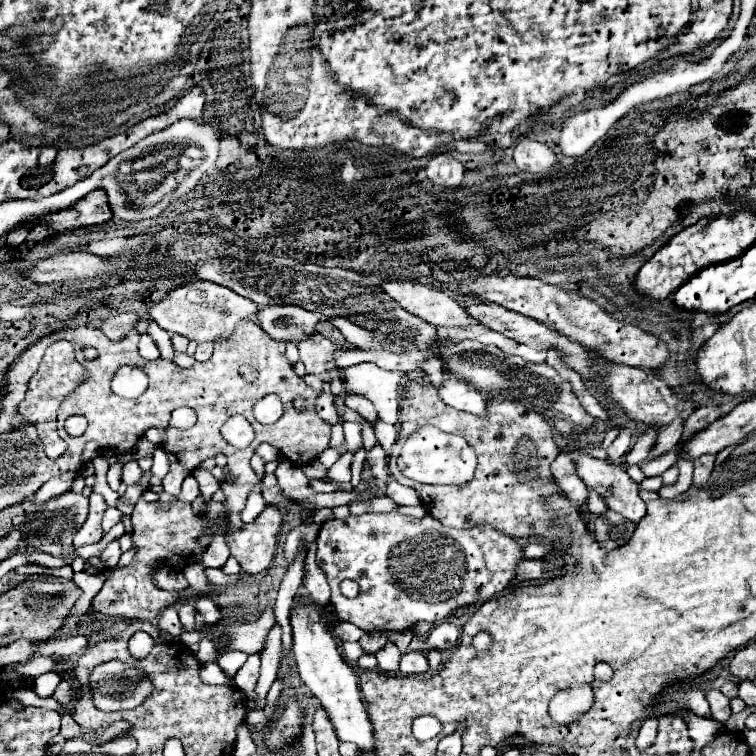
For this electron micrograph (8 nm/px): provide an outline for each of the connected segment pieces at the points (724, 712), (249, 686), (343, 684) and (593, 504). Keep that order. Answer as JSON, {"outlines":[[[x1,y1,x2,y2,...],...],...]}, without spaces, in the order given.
{"outlines":[[[712,689,712,691,706,691,706,699,710,701,710,707,712,707,712,713,714,713,714,719,724,723,732,711,730,711,730,699,724,697,720,691]],[[250,655,240,671,234,677,234,685,244,691,248,697,254,695,254,687,258,683,258,675,260,675,260,655]],[[298,599,290,611,290,623,292,623,292,633,294,633,292,651,296,657,300,679,314,693,314,697,322,703,322,707,328,711,338,739,352,741,362,751,366,749,374,751,374,727,370,723,370,717,360,697,358,675,342,659,338,651,338,643,332,631,328,629,328,623,322,619,320,609,308,599]],[[590,491,588,499,586,499,586,505,588,505,588,511,596,513,596,515,600,515,600,513,604,513,608,509,606,503,600,499,600,495,596,491]]]}

